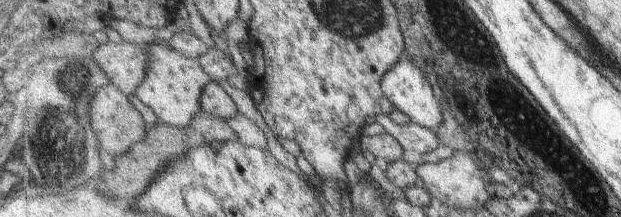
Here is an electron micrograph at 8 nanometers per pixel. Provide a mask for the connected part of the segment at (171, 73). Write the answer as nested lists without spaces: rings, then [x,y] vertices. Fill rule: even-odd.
[[[161,43],[147,44],[147,49],[153,49],[151,51],[151,63],[149,63],[145,83],[138,89],[137,97],[155,112],[160,121],[171,126],[189,127],[199,115],[203,114],[203,93],[212,83],[211,75],[201,65],[200,58],[193,59],[193,57],[183,55],[183,53],[179,53],[177,49],[173,49],[169,45],[161,45]]]

